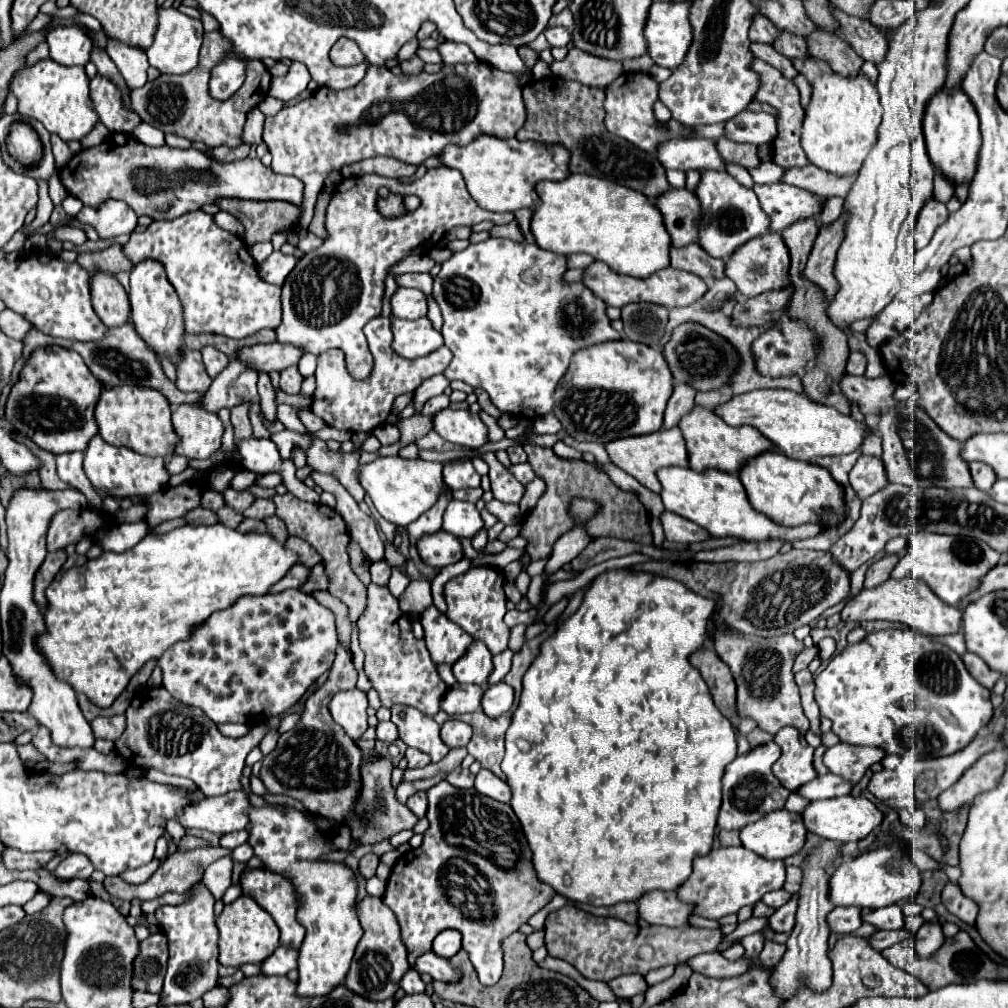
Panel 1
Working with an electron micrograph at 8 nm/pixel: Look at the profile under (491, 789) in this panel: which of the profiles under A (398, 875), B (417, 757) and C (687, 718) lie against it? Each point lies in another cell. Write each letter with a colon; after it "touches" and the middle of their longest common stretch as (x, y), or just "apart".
A: touches (489, 797)
B: apart
C: touches (510, 790)

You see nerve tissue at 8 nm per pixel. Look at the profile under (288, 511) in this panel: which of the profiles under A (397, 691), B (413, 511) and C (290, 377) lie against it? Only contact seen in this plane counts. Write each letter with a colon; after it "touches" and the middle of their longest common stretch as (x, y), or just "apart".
A: touches (364, 608)
B: apart
C: apart

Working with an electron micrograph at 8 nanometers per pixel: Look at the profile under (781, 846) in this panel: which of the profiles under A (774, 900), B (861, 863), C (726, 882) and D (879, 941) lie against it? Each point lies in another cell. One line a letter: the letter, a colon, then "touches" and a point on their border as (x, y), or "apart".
A: apart
B: apart
C: touches (759, 854)
D: apart

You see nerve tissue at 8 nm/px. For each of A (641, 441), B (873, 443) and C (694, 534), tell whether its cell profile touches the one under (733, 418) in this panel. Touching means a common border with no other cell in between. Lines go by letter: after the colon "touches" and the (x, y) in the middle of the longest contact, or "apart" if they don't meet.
A: apart
B: touches (865, 438)
C: apart

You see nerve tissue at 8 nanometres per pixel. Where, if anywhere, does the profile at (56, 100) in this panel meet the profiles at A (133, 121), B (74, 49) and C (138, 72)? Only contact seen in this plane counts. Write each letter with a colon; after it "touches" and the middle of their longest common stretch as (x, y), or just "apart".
A: touches (91, 100)
B: touches (64, 65)
C: apart

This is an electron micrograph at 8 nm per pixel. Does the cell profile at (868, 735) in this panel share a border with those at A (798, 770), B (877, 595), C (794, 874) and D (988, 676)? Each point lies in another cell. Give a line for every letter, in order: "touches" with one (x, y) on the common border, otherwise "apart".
A: apart
B: touches (917, 631)
C: apart
D: touches (973, 676)

